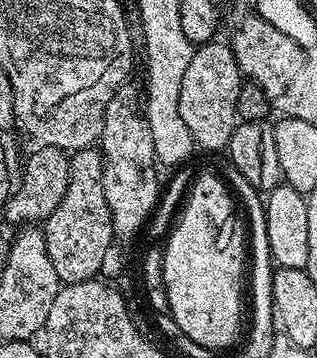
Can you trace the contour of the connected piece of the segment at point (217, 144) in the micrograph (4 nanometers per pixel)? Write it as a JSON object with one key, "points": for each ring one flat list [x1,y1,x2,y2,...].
{"points":[[213,40,197,46,190,56,190,64,182,75,182,96,178,96,180,115,190,128,190,136,197,147,223,151,238,124,238,92,242,85,240,65,227,41]]}

